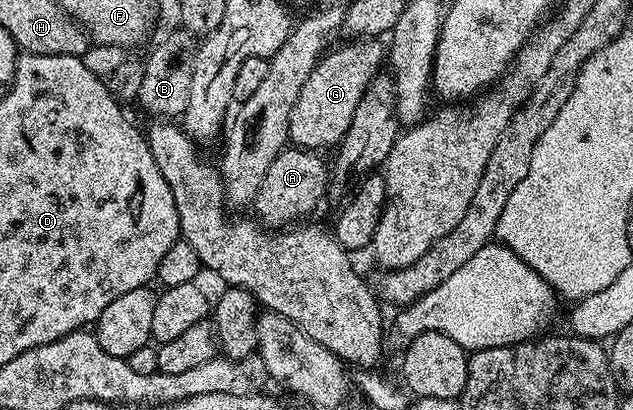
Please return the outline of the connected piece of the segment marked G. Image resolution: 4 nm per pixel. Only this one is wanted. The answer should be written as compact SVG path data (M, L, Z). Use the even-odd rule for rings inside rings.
M352 38L344 43L348 44L333 52L324 52L310 78L306 78L306 86L302 86L298 102L294 102L294 110L290 110L288 138L295 147L325 150L339 145L346 130L350 130L350 118L354 118L354 110L358 102L362 102L362 94L366 94L366 86L385 63L386 48L383 43L380 45L379 39Z

